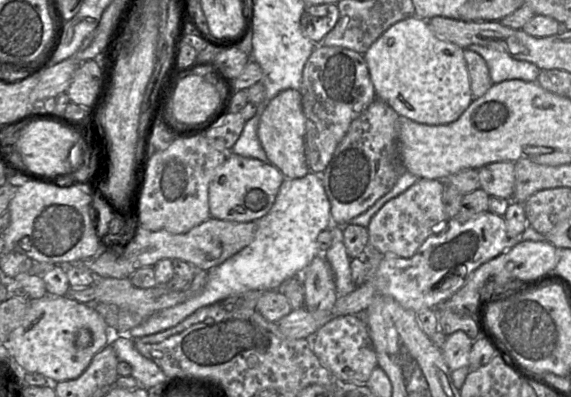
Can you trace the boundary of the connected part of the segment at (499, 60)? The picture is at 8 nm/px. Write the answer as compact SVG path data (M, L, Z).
M476 44L470 45L467 49L479 54L486 61L494 84L512 79L535 82L540 73L535 64L514 59L504 51Z

